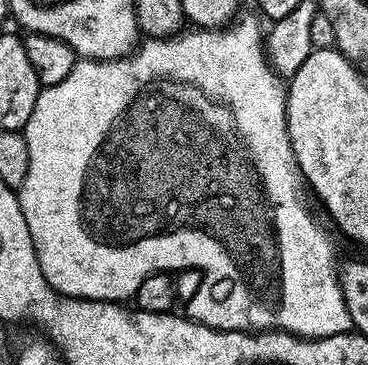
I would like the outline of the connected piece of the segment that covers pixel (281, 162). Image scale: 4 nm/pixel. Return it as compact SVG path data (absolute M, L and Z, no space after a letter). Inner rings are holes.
M243 19L219 31L189 29L184 33L174 35L172 39L149 39L142 42L139 49L134 50L129 58L114 59L112 63L98 63L96 61L78 62L77 67L71 73L71 77L67 77L67 81L63 81L63 85L47 87L42 90L39 101L35 105L35 113L31 113L31 121L25 126L23 132L25 143L29 146L29 155L27 151L29 172L25 175L22 187L19 187L19 198L21 200L21 208L23 209L23 217L27 217L27 225L31 229L31 237L37 250L41 272L46 281L49 282L50 287L57 292L58 296L67 299L91 299L99 303L121 303L122 301L132 300L143 285L143 281L147 281L147 277L162 273L199 270L203 274L202 288L199 289L198 295L187 305L187 315L194 323L201 323L203 326L211 328L212 331L248 331L250 333L284 331L285 334L295 335L298 339L323 339L346 334L349 310L345 307L345 298L341 292L339 262L337 263L337 255L333 252L333 243L329 240L328 233L313 220L313 215L309 212L308 205L305 204L306 188L303 186L301 170L293 152L291 137L289 136L289 126L287 125L287 101L289 100L287 87L282 77L267 62L266 48L263 46L263 31L261 35L260 25L253 19ZM201 51L205 51L205 55L209 55L209 71L205 71L205 67L201 67ZM197 71L201 71L201 79L209 79L209 83L197 83Z

